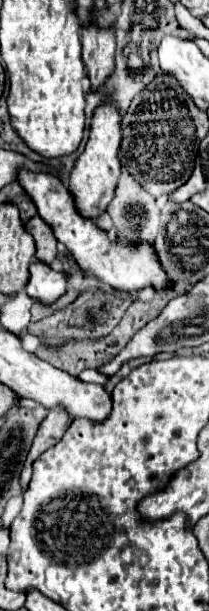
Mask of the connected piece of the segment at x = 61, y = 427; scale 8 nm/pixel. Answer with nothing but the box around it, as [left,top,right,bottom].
[20,412,70,486]

